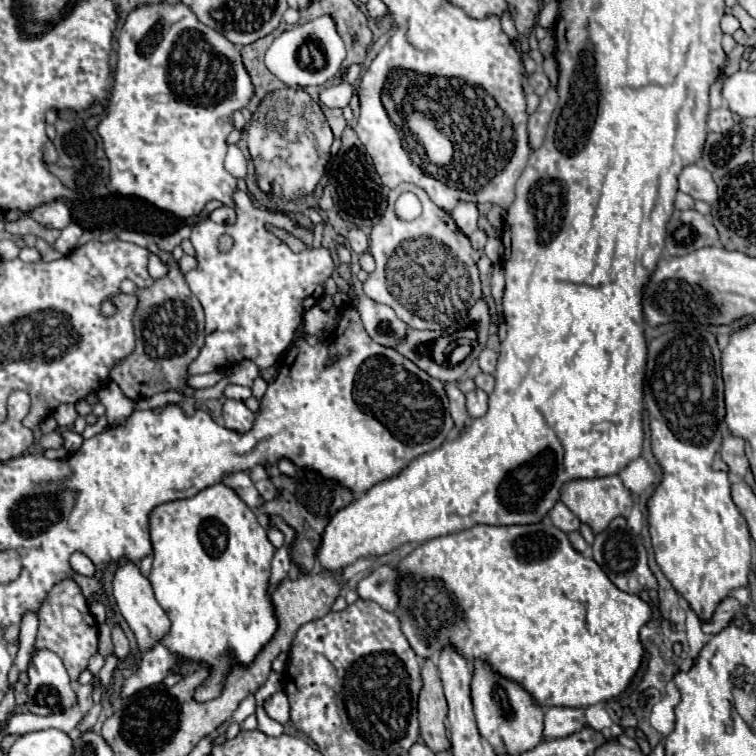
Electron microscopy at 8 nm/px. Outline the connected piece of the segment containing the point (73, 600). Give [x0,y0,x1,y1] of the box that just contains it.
[35,580,99,680]

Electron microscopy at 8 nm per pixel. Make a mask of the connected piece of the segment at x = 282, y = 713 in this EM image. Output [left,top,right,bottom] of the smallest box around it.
[263,692,291,724]

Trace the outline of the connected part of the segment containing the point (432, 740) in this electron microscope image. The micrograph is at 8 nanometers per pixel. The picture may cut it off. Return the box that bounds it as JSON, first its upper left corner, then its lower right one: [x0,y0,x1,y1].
[419,660,451,752]

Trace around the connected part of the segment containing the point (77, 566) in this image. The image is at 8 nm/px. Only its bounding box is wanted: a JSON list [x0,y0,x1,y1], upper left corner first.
[69,552,95,576]

